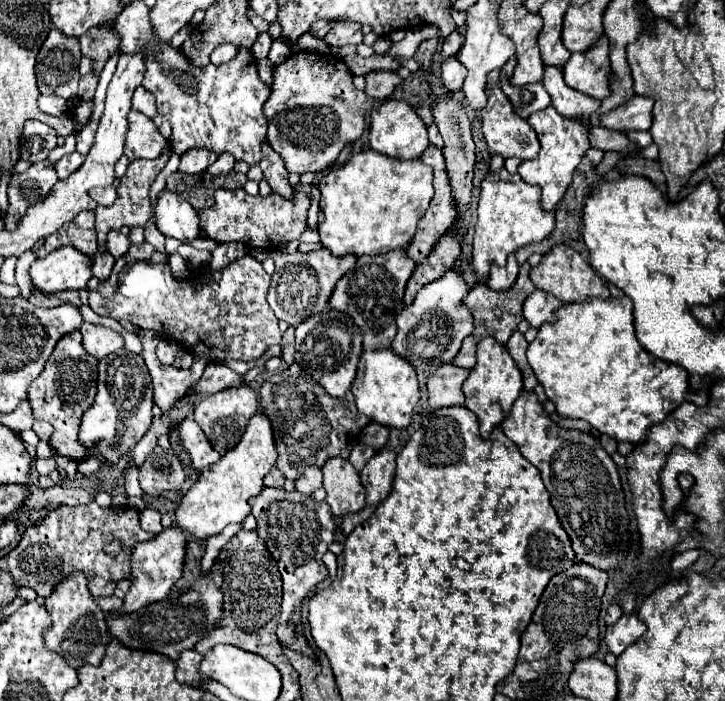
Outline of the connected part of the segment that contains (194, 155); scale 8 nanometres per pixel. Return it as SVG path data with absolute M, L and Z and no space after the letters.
M191 148L189 152L185 152L181 156L181 164L179 164L179 172L185 174L195 174L195 172L203 172L207 166L211 166L217 160L217 154L213 150L207 148Z

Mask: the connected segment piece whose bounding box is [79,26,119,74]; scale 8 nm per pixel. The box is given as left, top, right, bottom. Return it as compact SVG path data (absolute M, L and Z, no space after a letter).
M101 26L91 28L79 40L81 40L83 56L93 60L93 72L95 74L101 74L101 70L103 70L105 62L109 60L109 56L119 50L117 36L115 36L113 28L109 28L109 32L101 32Z

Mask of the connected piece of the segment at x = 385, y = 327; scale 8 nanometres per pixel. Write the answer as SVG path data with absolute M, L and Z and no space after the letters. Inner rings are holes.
M405 248L377 256L359 256L355 266L337 282L329 306L339 312L349 312L357 324L361 324L363 348L385 348L393 342L397 332L395 318L403 310L405 284L415 270L415 262L407 258Z

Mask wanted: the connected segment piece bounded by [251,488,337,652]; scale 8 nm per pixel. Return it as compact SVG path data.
M263 488L263 492L251 500L251 514L257 520L257 534L267 544L267 550L277 562L283 578L283 610L277 636L281 644L289 644L289 648L297 648L299 652L313 652L307 646L307 640L293 632L289 616L295 606L301 606L301 600L311 592L311 588L327 578L323 554L335 540L337 520L331 514L327 502L317 502L313 496L301 492L287 492L283 488Z

